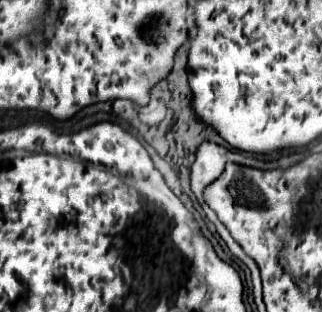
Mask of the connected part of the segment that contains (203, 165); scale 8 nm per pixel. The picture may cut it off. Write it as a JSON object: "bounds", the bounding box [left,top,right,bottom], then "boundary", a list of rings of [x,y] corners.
{"bounds":[190,141,274,203],"boundary":[[[204,141],[196,149],[196,161],[190,167],[190,187],[192,187],[194,197],[200,203],[204,203],[204,197],[202,197],[204,187],[208,183],[212,183],[224,171],[226,161],[234,161],[234,163],[240,163],[240,165],[252,165],[252,167],[260,167],[260,169],[274,167],[274,159],[262,161],[252,153],[226,149],[222,145],[212,143],[212,141]]]}

